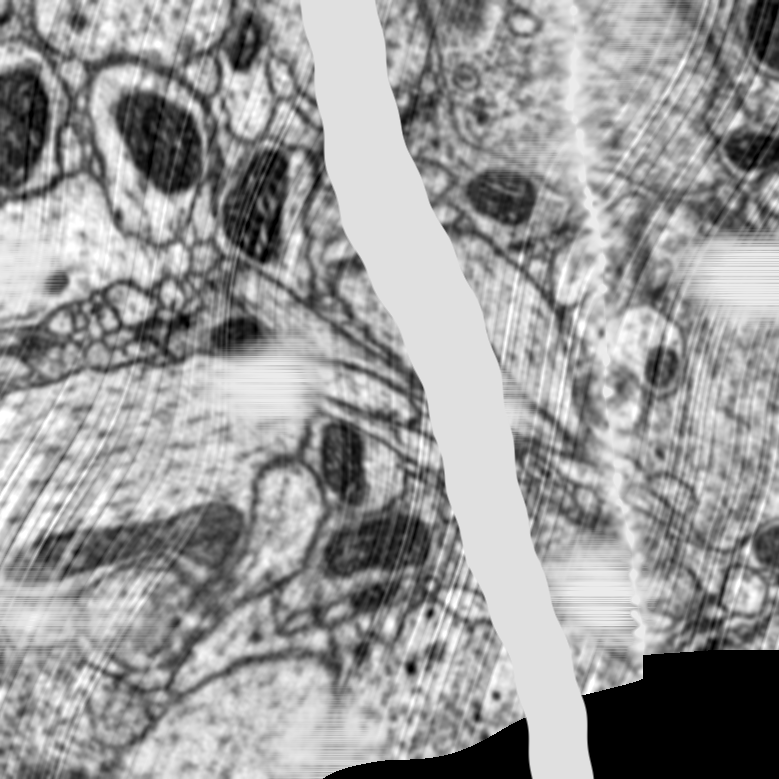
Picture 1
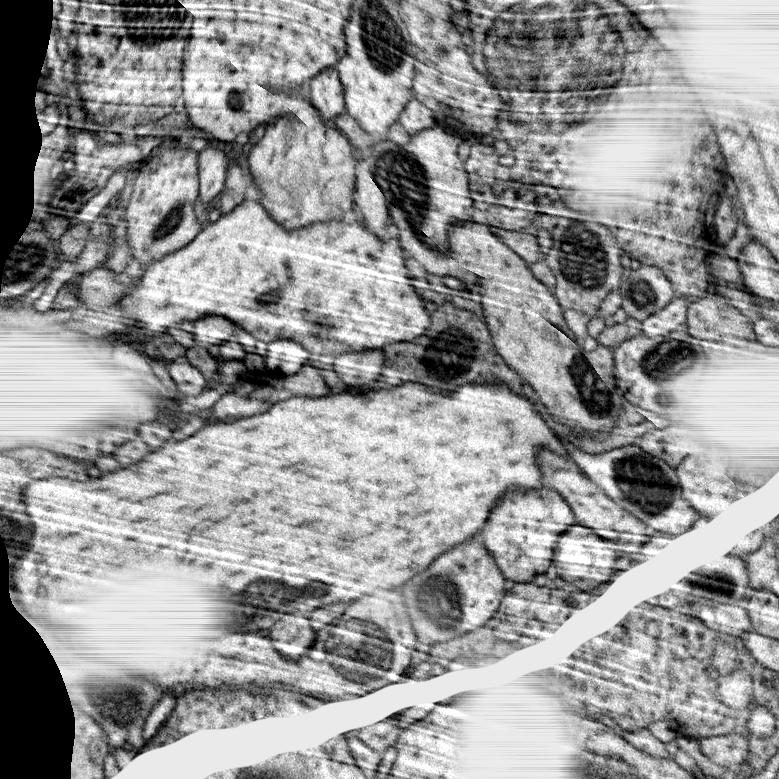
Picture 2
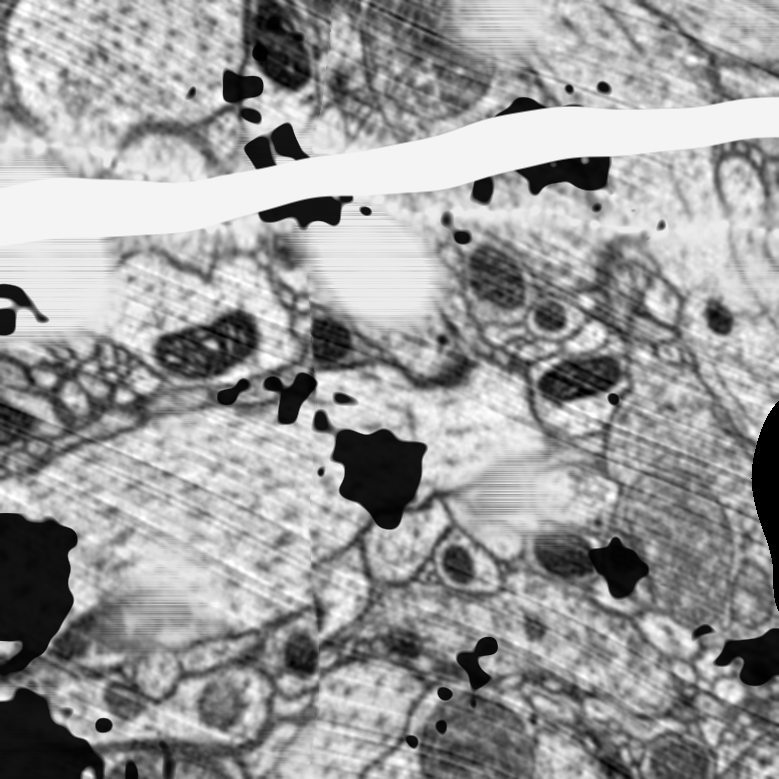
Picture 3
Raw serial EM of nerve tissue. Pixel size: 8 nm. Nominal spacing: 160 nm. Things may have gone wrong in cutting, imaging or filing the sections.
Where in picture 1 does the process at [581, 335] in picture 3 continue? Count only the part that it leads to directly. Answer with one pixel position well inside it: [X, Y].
[582, 263]

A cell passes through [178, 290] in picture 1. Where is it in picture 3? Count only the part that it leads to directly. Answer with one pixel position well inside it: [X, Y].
[144, 383]

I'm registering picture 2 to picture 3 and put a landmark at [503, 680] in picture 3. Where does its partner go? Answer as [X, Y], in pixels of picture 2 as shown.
[642, 730]

